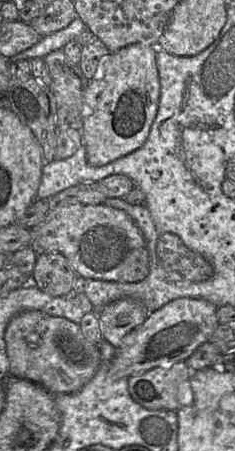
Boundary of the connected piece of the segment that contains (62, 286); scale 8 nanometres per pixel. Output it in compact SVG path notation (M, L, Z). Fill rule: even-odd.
M57 252L38 255L31 275L36 286L53 297L72 293L78 276L67 259Z

